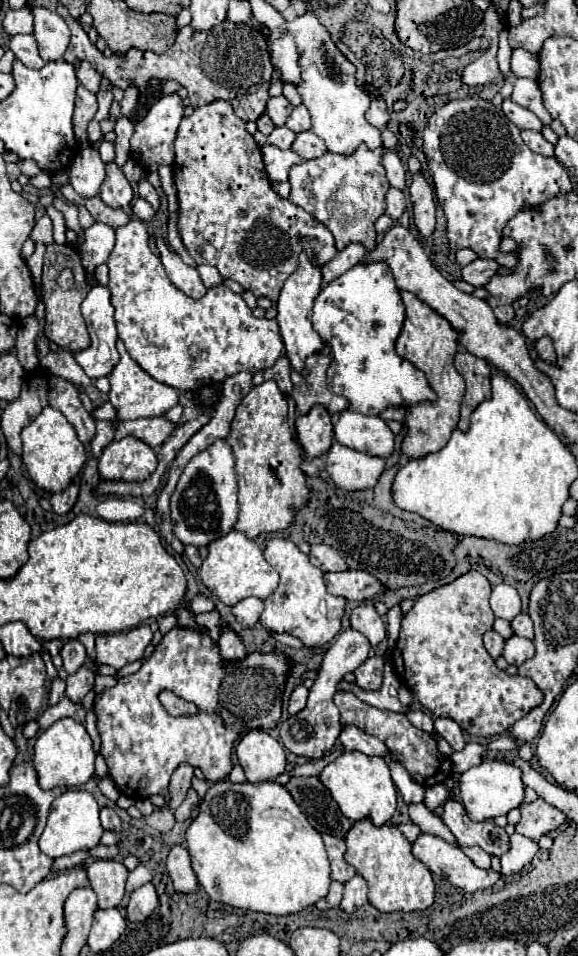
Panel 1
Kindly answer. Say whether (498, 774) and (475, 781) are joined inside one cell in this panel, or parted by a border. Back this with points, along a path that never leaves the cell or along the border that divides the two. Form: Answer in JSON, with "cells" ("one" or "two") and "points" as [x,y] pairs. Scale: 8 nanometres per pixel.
{"cells":"one","points":[[486,776]]}

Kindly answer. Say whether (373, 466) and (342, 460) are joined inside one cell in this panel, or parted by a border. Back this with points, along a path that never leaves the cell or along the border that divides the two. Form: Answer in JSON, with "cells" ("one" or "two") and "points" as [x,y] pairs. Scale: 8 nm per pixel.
{"cells":"one","points":[[357,465]]}

